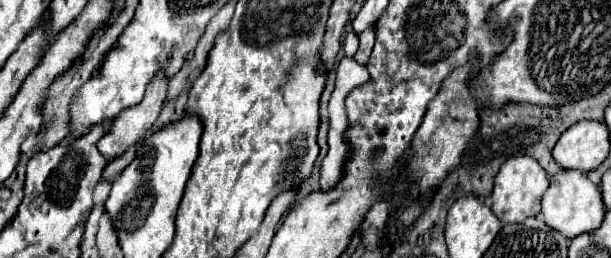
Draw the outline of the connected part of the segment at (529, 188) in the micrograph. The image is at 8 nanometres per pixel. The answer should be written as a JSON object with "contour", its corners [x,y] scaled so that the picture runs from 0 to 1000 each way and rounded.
{"contour":[[[843,601],[830,616],[817,671],[810,678],[810,725],[804,748],[804,810],[823,864],[853,864],[863,841],[872,841],[885,810],[885,756],[899,725],[899,686],[892,655],[863,601]]]}

